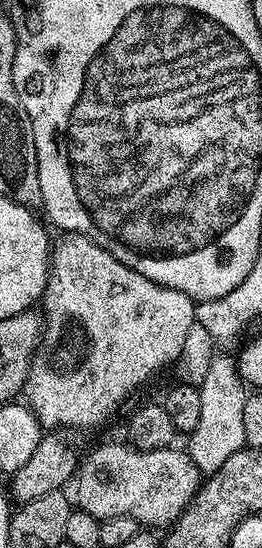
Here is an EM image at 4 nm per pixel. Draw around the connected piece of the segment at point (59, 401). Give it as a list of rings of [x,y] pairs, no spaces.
[[[61,232],[58,237],[58,240],[56,237],[55,243],[51,248],[49,281],[45,287],[43,297],[43,305],[45,304],[45,312],[43,311],[43,337],[40,347],[37,348],[36,355],[33,356],[33,365],[29,371],[29,377],[23,392],[24,395],[29,395],[29,400],[27,399],[28,407],[33,409],[33,414],[37,417],[42,429],[52,430],[59,429],[62,426],[70,426],[78,430],[84,430],[84,428],[91,427],[92,424],[103,423],[148,376],[153,375],[167,364],[171,363],[170,365],[172,365],[181,359],[181,351],[183,350],[183,342],[187,338],[187,330],[191,330],[191,326],[195,322],[195,301],[179,290],[151,282],[151,278],[143,278],[143,274],[131,270],[123,262],[116,260],[107,250],[103,250],[103,246],[99,246],[94,240],[87,238],[83,234]]]

